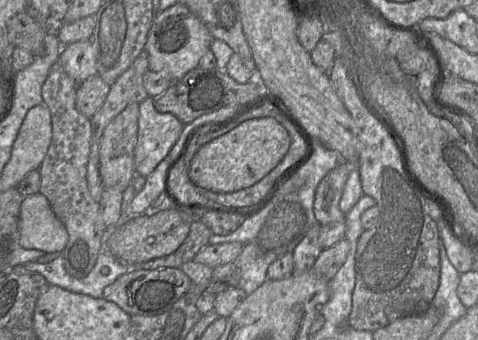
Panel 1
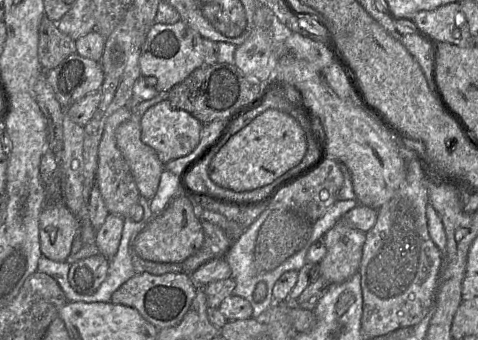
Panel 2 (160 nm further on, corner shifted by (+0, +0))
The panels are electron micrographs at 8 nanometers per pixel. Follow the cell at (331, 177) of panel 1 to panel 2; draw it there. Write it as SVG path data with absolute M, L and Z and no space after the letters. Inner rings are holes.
M336 223L324 235L326 255L319 263L319 275L332 284L347 281L359 271L366 234Z

